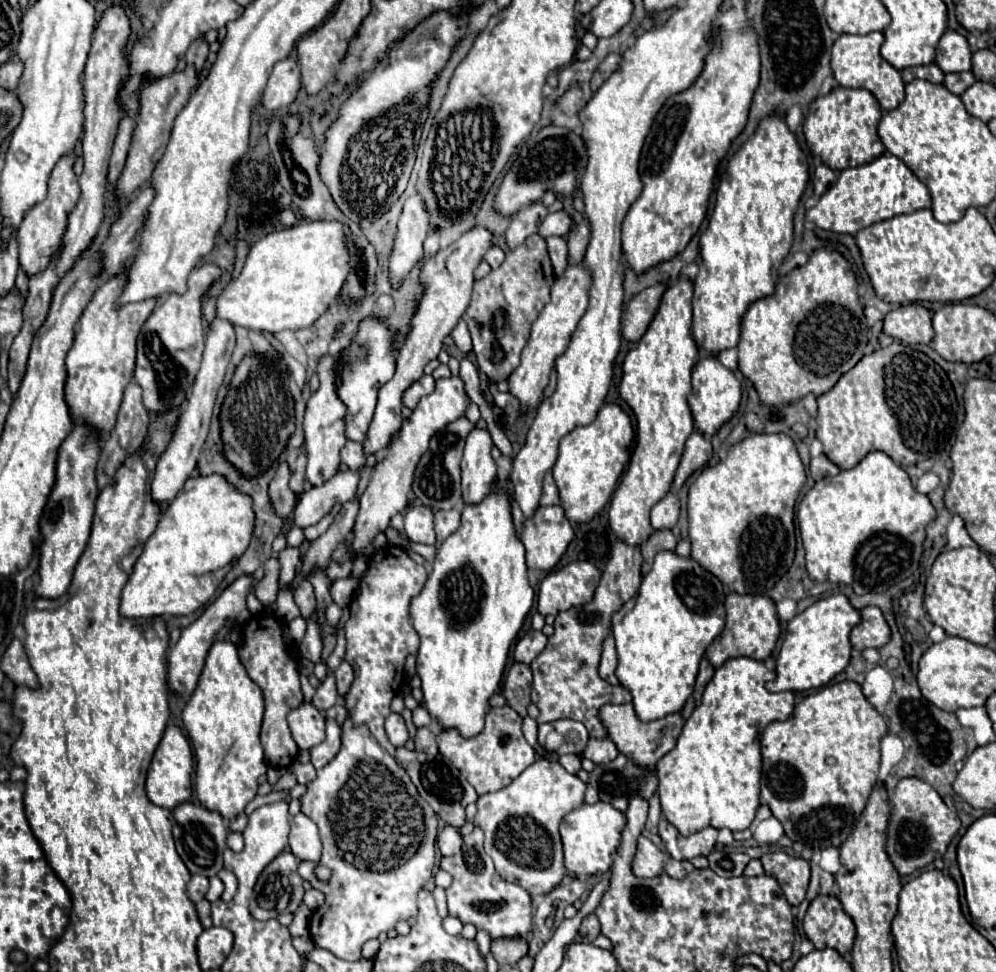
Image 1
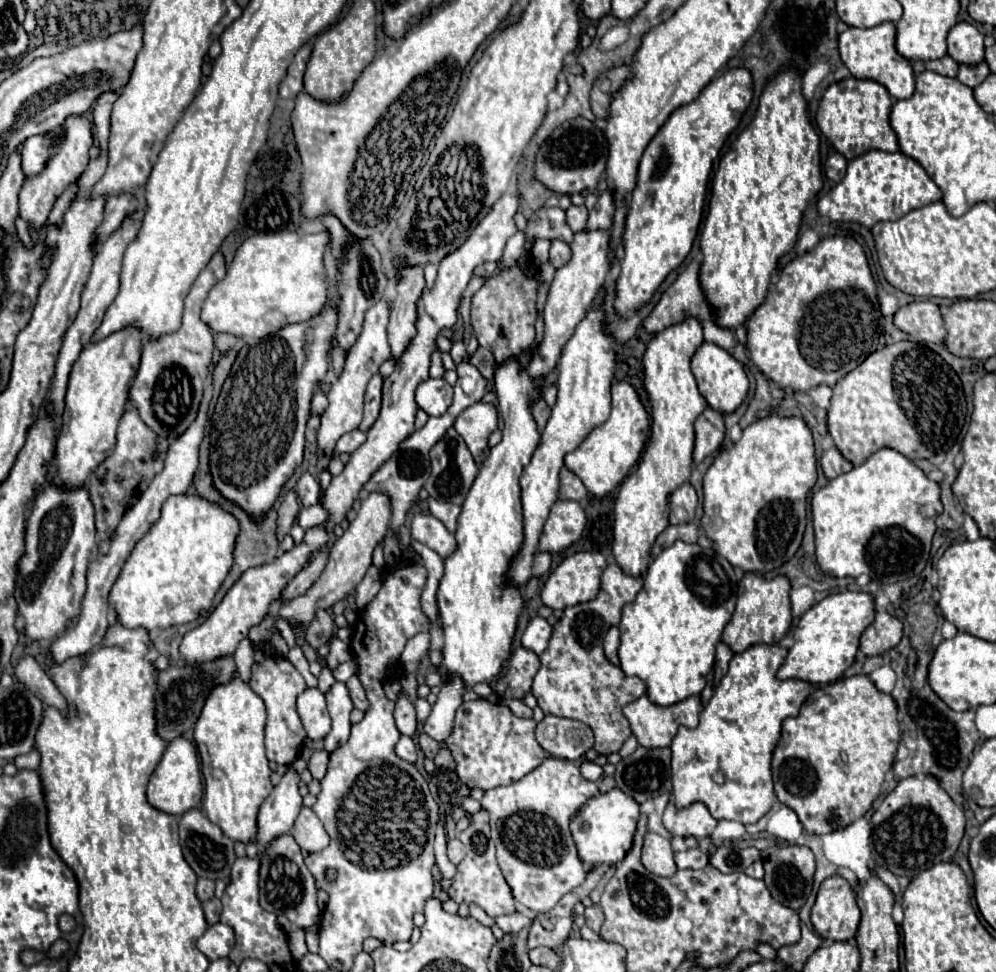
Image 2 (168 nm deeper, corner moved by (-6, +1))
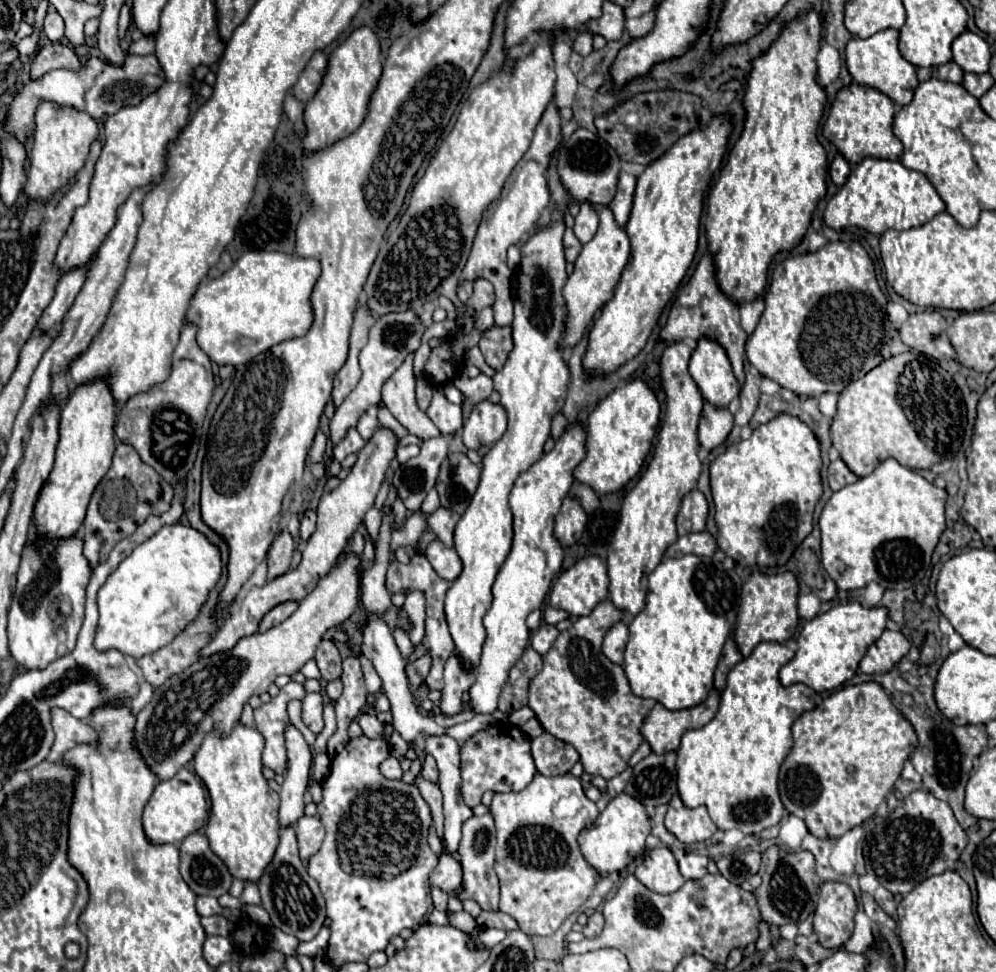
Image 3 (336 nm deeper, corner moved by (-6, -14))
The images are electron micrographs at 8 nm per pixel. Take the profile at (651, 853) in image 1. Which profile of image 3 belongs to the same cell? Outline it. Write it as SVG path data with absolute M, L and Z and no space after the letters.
M669 847L649 851L637 867L635 877L655 893L675 893L685 883Z

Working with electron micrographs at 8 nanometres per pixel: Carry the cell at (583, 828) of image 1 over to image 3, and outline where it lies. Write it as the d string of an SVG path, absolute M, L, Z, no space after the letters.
M621 793L607 803L607 807L599 813L599 817L593 821L591 827L581 831L577 841L579 841L585 861L599 875L609 875L609 873L621 875L637 855L643 855L643 851L645 851L643 843L645 843L649 831L651 831L651 825L649 825L645 807L637 799L629 797L627 793Z

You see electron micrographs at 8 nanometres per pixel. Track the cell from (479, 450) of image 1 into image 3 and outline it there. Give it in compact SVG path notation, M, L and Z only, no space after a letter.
M483 401L473 407L463 425L463 443L467 449L477 451L481 445L493 445L507 429L507 415L501 405Z

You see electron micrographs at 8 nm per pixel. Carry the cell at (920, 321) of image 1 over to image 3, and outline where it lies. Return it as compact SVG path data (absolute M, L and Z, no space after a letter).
M937 311L909 315L899 329L901 341L911 349L931 355L937 361L955 359L955 351L947 339L947 321Z

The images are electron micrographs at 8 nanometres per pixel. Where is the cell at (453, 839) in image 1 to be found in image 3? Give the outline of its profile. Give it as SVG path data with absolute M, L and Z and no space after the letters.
M443 851L441 859L439 859L439 865L431 873L431 885L451 893L461 883L461 877L463 877L461 863L453 855Z

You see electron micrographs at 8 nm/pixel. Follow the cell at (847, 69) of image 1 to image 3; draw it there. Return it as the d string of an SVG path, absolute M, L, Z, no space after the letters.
M895 29L879 31L869 39L853 37L847 43L847 49L845 49L845 63L847 63L851 77L859 85L873 87L873 89L885 93L891 101L895 101L897 105L903 107L903 105L911 103L913 91L917 89L919 81L917 81L917 75L915 75L915 67L901 57L901 53L897 49L897 41L899 41L899 31L895 31Z

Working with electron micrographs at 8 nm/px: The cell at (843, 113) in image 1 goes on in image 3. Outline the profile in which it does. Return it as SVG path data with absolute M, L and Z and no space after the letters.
M851 83L849 87L843 87L831 103L827 121L823 125L823 135L839 149L839 153L851 165L861 163L865 157L897 161L903 153L903 145L891 131L895 111L895 103L881 91Z

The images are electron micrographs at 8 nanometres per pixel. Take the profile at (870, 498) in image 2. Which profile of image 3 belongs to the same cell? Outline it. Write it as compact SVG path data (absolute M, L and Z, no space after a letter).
M895 459L883 461L871 475L847 485L831 495L825 503L819 529L821 529L821 563L827 575L843 591L879 583L885 589L915 587L931 565L931 553L945 529L945 499L947 493L923 479L919 473L899 465Z

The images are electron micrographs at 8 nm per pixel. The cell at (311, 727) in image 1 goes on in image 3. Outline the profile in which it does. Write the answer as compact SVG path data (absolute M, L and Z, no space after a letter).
M307 693L303 699L303 723L319 735L323 731L323 697L319 693Z

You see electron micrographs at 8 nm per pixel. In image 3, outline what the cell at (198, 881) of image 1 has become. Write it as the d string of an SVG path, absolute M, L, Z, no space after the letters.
M197 897L197 913L199 915L217 915L221 913L221 905L213 897Z

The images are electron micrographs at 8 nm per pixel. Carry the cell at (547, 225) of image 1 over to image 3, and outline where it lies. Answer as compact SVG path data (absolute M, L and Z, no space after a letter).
M581 203L581 211L579 215L575 217L575 225L573 225L573 231L577 235L577 239L581 243L587 243L589 239L593 239L595 231L599 227L599 217L595 213L595 209L591 207L591 203Z

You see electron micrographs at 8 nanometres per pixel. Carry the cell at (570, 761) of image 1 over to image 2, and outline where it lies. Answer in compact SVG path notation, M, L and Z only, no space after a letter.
M583 760L583 762L581 762L581 774L583 774L583 778L587 778L587 780L595 782L595 780L599 780L599 776L603 774L603 768L601 768L601 766L597 766L595 762Z

